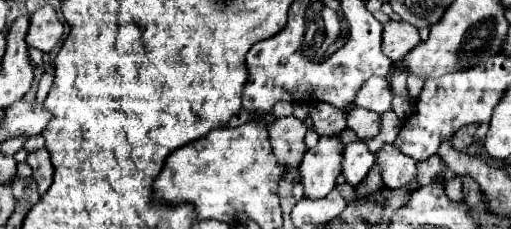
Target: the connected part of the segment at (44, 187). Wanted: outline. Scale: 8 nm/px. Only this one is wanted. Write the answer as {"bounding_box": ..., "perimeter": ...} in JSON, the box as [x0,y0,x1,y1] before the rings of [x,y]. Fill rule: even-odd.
{"bounding_box":[26,149,54,195],"perimeter":[[[38,149],[36,153],[28,155],[26,163],[32,167],[32,179],[38,183],[38,193],[44,195],[48,191],[48,187],[52,185],[52,173],[54,173],[54,167],[52,167],[48,151],[46,149]]]}

